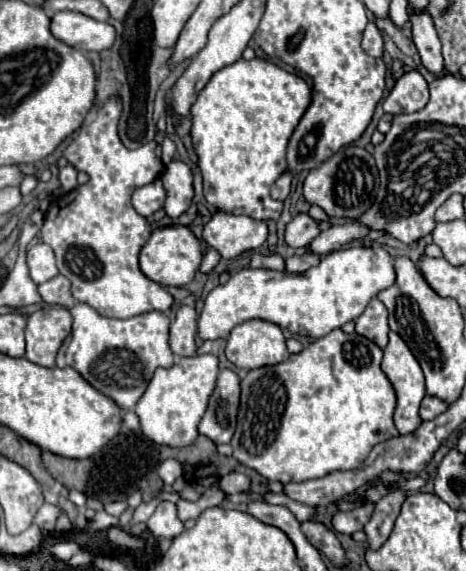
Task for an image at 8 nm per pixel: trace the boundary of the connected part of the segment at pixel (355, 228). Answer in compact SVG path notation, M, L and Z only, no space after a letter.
M347 222L347 224L339 224L339 226L329 226L309 244L309 248L315 254L329 254L333 250L339 250L341 246L351 244L353 240L365 238L369 232L371 230L361 222Z

